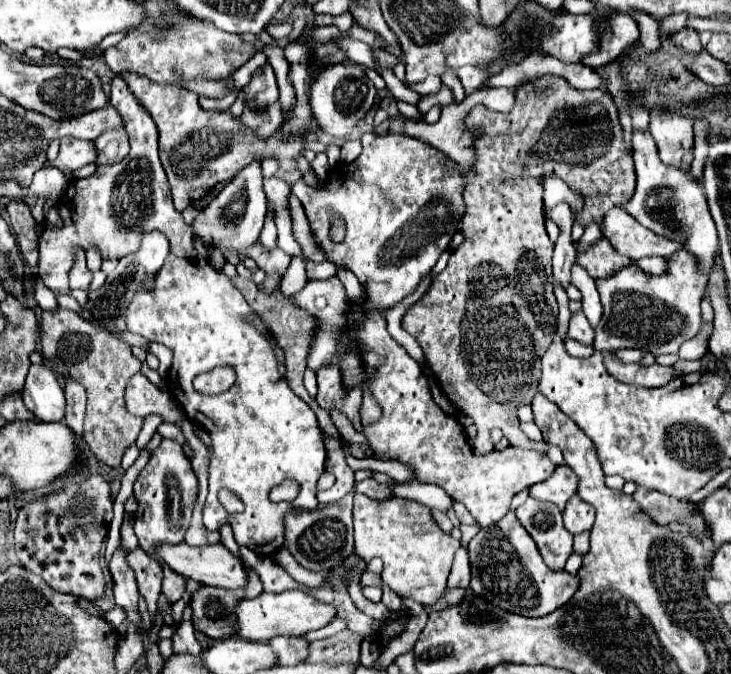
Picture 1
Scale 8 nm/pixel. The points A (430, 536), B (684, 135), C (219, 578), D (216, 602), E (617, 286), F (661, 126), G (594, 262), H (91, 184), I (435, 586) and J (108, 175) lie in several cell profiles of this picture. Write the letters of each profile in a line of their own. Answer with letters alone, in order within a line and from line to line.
A I
B F
C
D
E
G
H J

